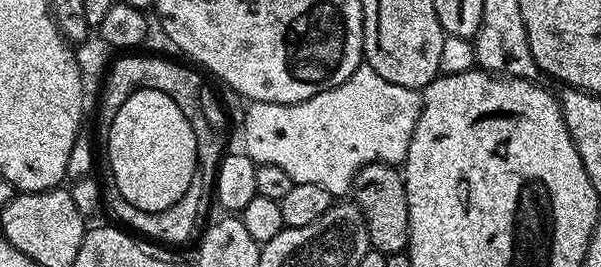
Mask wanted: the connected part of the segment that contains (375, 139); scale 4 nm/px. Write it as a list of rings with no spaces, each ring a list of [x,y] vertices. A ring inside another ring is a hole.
[[[361,64],[353,72],[353,76],[349,76],[341,84],[337,84],[333,88],[329,88],[325,92],[321,92],[317,96],[313,96],[309,100],[301,100],[297,104],[269,104],[268,102],[251,102],[248,105],[247,115],[243,118],[243,146],[242,149],[257,164],[264,162],[265,164],[273,164],[276,168],[285,168],[285,172],[289,177],[301,184],[321,184],[321,188],[325,188],[325,192],[329,192],[333,196],[343,196],[343,194],[352,189],[355,185],[355,175],[360,170],[365,170],[369,166],[375,165],[377,162],[387,162],[393,167],[398,167],[407,158],[409,152],[409,140],[413,140],[413,128],[417,124],[417,120],[423,111],[423,99],[420,91],[410,90],[401,84],[389,84],[385,80],[385,76],[377,76],[377,72],[373,72],[373,68],[366,64]]]

